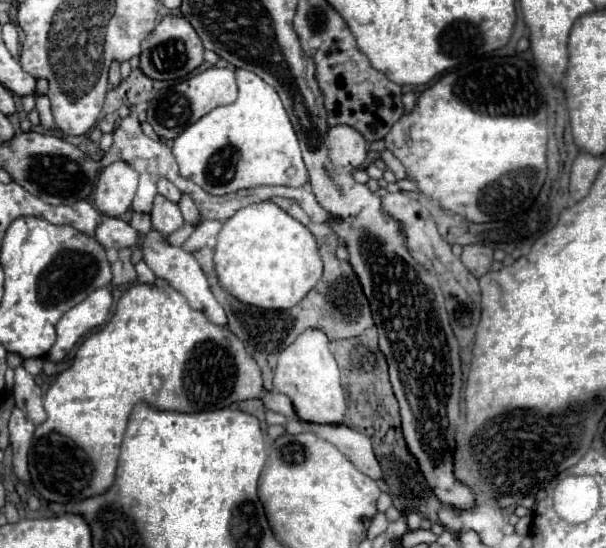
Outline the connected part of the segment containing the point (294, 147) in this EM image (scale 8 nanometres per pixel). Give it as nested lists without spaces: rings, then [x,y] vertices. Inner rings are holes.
[[[237,68],[235,74],[239,98],[229,106],[211,110],[173,140],[173,156],[179,164],[181,176],[193,180],[209,194],[231,194],[263,184],[303,186],[307,182],[307,170],[301,160],[295,130],[279,94],[273,86],[249,70]],[[229,164],[235,170],[231,182]]]

